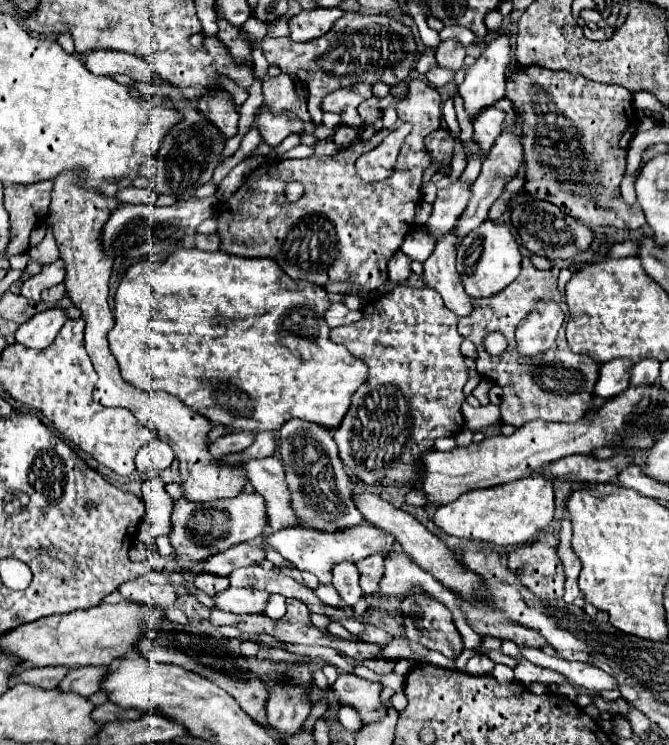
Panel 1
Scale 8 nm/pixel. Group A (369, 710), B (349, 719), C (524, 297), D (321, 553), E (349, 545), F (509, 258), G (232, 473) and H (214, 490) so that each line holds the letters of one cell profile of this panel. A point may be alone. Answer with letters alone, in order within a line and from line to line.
A
B
C
D E
F
G H

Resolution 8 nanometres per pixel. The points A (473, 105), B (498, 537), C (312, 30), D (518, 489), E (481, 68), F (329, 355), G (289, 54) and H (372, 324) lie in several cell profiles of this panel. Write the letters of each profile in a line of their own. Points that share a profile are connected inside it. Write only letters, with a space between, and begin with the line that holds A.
A E
B D
C
F
G
H

